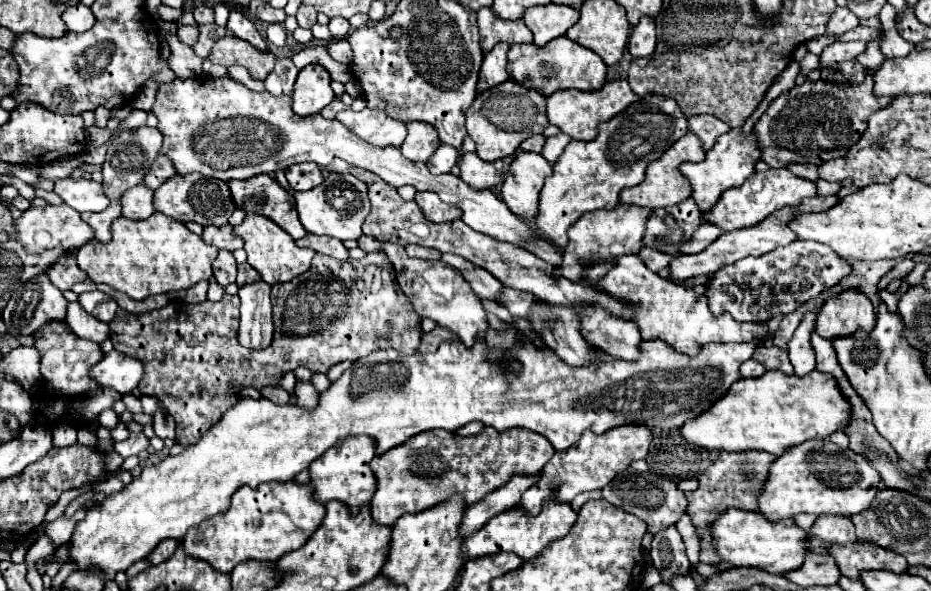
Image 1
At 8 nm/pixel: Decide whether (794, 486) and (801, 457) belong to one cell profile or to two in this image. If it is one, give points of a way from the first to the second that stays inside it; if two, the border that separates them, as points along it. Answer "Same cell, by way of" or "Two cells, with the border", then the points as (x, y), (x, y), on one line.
Same cell, by way of (793, 463)

